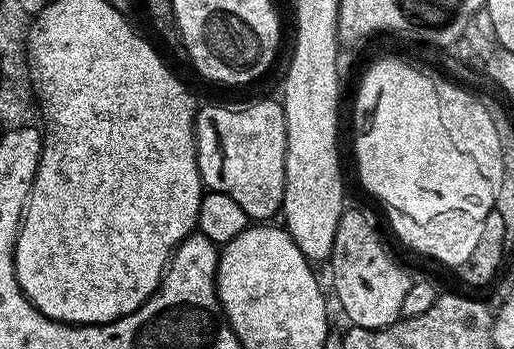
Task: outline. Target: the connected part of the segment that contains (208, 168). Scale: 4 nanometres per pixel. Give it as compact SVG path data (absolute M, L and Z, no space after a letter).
M259 100L256 104L247 104L236 112L227 108L203 108L195 113L195 153L199 163L199 176L204 185L212 192L229 194L241 210L252 221L267 222L271 215L283 207L283 195L287 179L285 178L285 158L287 157L287 123L282 103L271 100Z

